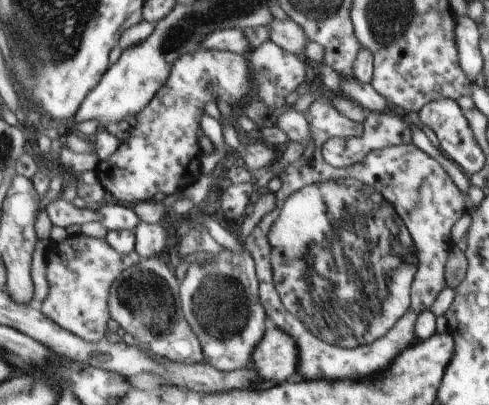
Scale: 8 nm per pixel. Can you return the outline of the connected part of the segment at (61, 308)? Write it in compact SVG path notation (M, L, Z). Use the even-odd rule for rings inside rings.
M83 233L69 235L68 238L60 242L52 241L52 246L48 248L48 280L50 282L50 296L41 305L42 310L52 320L61 324L64 328L74 332L78 336L90 342L102 342L108 334L110 328L110 290L114 282L118 280L127 270L133 266L138 266L143 261L143 256L136 250L132 254L122 254L116 250L108 238L96 238L84 235Z

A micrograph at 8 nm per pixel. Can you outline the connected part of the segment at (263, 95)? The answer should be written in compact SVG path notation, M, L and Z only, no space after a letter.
M270 39L263 43L261 49L254 50L249 58L255 81L256 98L261 99L266 107L276 110L276 108L286 106L286 98L298 90L299 86L308 84L310 81L308 78L308 60L304 62L301 55L287 51L274 40Z

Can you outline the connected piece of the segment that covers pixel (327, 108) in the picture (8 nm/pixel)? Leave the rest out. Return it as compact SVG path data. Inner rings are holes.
M326 95L320 96L311 104L309 114L311 130L317 140L314 157L306 160L302 157L296 162L292 162L279 176L283 181L283 187L276 193L279 204L276 208L264 216L262 222L251 232L247 238L246 248L252 252L254 260L257 262L257 272L261 279L262 302L265 303L269 313L270 322L274 320L286 333L294 336L298 346L302 346L302 368L301 374L306 380L364 380L364 378L374 378L380 372L392 368L393 362L409 346L414 344L414 324L416 318L438 296L438 292L444 288L444 264L450 252L450 228L454 222L462 216L464 210L464 200L460 198L460 190L452 184L450 176L442 170L442 166L430 158L414 143L399 144L382 148L382 150L372 150L357 165L350 168L335 167L326 160L326 143L333 138L345 136L346 138L358 138L365 132L363 124L355 122L346 117L334 104L332 98Z

